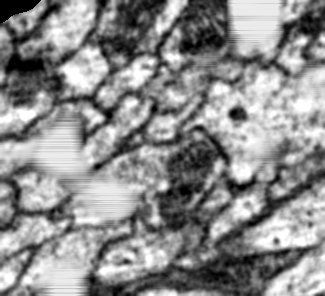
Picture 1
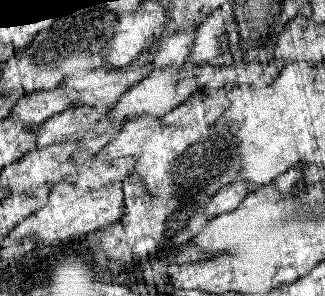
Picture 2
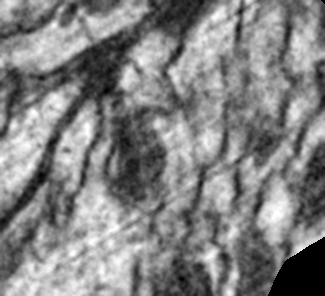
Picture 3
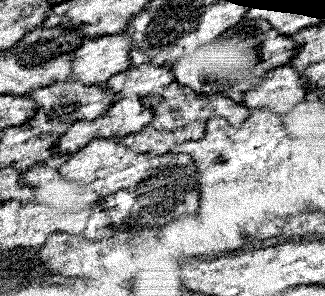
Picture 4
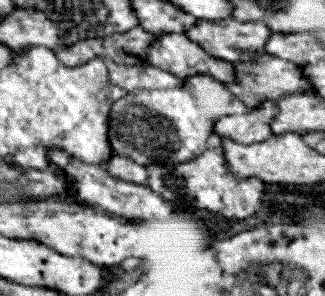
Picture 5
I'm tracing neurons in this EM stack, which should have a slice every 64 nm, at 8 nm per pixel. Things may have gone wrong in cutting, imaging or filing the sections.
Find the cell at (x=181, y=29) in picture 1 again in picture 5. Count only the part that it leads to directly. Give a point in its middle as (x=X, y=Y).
(x=81, y=6)

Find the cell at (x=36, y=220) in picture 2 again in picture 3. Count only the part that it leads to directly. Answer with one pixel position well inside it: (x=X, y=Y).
(x=214, y=36)

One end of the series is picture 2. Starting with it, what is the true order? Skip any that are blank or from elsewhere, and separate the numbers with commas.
2, 5, 3, 4, 1

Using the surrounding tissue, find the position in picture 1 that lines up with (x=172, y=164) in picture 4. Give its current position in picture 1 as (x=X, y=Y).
(x=194, y=136)

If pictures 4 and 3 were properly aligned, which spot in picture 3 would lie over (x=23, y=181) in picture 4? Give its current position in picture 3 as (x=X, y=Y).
(x=242, y=59)

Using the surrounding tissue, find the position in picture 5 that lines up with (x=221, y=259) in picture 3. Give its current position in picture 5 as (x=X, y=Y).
(x=135, y=11)

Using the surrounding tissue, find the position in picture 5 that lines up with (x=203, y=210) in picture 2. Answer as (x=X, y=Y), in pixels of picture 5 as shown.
(x=145, y=173)

